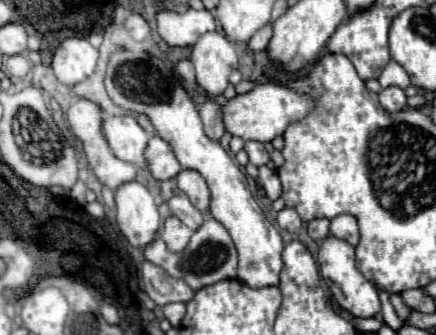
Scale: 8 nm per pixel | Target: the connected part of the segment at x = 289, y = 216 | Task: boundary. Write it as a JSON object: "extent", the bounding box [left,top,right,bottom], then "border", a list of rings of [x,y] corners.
{"extent":[276,207,302,233],"border":[[[290,207],[282,209],[282,211],[278,213],[278,219],[276,219],[276,221],[278,221],[280,229],[286,229],[286,231],[290,231],[290,233],[298,231],[300,225],[302,225],[302,219],[298,217],[296,209],[290,209]]]}

